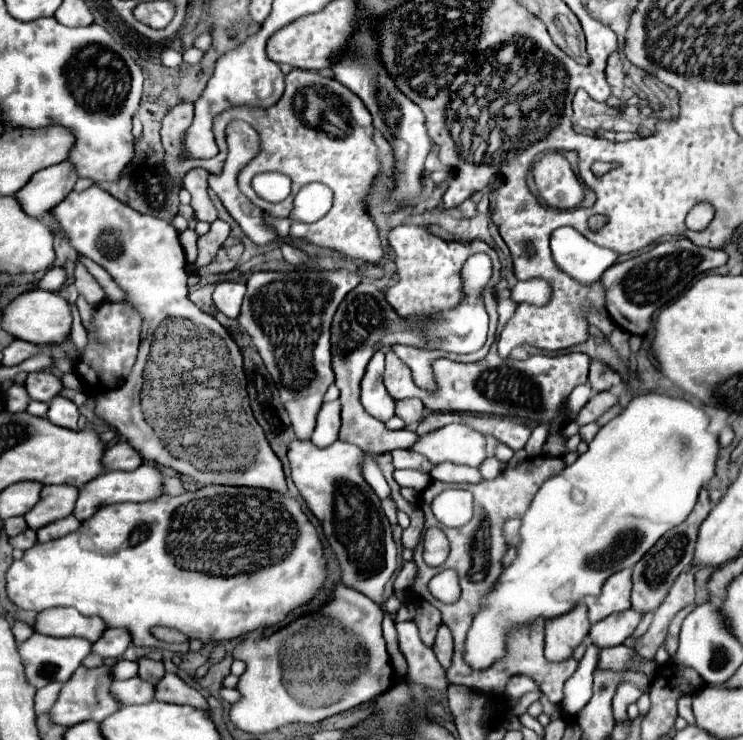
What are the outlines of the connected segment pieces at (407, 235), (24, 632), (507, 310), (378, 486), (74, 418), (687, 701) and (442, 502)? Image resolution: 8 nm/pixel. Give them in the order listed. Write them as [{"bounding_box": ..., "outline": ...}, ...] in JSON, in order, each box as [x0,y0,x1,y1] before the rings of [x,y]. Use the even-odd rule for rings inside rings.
[{"bounding_box":[386,226,496,316],"outline":[[[396,226],[388,234],[388,242],[394,250],[398,282],[386,290],[386,300],[402,316],[410,316],[410,314],[428,316],[428,314],[434,314],[436,310],[450,310],[450,306],[456,306],[456,302],[460,302],[463,296],[460,270],[464,262],[476,252],[490,254],[492,262],[496,264],[496,252],[486,242],[472,240],[466,244],[458,240],[444,240],[444,238],[432,236],[424,226],[416,226],[416,228]]]},{"bounding_box":[12,622,34,642],"outline":[[[16,622],[16,624],[12,626],[12,632],[14,632],[16,642],[24,642],[24,640],[28,640],[28,636],[32,636],[32,632],[34,632],[34,630],[32,630],[28,624]]]},{"bounding_box":[498,298,518,334],"outline":[[[500,298],[500,300],[498,300],[498,334],[501,333],[506,322],[508,322],[509,319],[512,318],[512,315],[514,315],[514,312],[516,312],[516,306],[518,306],[518,304],[516,304],[514,300],[510,300],[510,298]]]},{"bounding_box":[360,458,390,500],"outline":[[[364,458],[362,464],[360,464],[360,468],[362,468],[364,480],[372,486],[372,490],[376,492],[376,496],[378,496],[380,500],[390,498],[390,486],[388,486],[386,478],[382,476],[382,470],[380,470],[380,466],[376,464],[376,460],[374,460],[374,458]]]},{"bounding_box":[46,396,78,430],"outline":[[[56,396],[50,400],[50,406],[48,406],[48,414],[46,418],[50,422],[56,422],[56,426],[68,426],[70,430],[78,430],[76,422],[78,422],[78,406],[64,398],[64,396]]]},{"bounding_box":[678,696,696,724],"outline":[[[690,696],[680,698],[680,702],[678,702],[678,712],[680,712],[680,716],[682,716],[688,724],[696,724],[694,714],[692,714],[692,698],[690,698]]]},{"bounding_box":[432,490,472,528],"outline":[[[446,490],[432,502],[432,512],[448,528],[464,526],[472,520],[472,494],[468,490]]]}]

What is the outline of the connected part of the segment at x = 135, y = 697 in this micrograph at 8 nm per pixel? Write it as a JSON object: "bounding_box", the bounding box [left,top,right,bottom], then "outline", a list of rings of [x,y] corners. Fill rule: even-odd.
{"bounding_box":[112,676,152,704],"outline":[[[140,676],[128,678],[128,680],[118,680],[112,684],[112,694],[122,702],[122,704],[144,704],[152,700],[152,682],[142,680]]]}

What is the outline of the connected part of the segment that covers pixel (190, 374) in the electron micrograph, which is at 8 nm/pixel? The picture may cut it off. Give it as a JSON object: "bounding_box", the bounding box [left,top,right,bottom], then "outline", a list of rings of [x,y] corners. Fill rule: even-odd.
{"bounding_box":[54,186,288,494],"outline":[[[90,186],[84,192],[70,192],[54,210],[54,216],[58,220],[58,224],[64,228],[64,232],[68,234],[70,244],[84,256],[92,258],[96,264],[100,264],[110,276],[112,280],[124,290],[126,294],[126,302],[142,316],[142,328],[140,328],[140,352],[138,352],[138,360],[130,372],[130,376],[126,378],[126,382],[120,388],[108,390],[106,394],[96,396],[96,414],[106,420],[112,428],[118,430],[120,436],[124,436],[128,442],[132,442],[132,446],[136,446],[136,450],[140,450],[140,454],[144,454],[144,460],[156,462],[158,466],[166,466],[172,468],[176,472],[180,472],[182,476],[188,476],[192,482],[208,486],[208,484],[222,484],[222,486],[250,486],[250,488],[264,488],[264,490],[272,490],[272,492],[280,492],[280,494],[288,494],[288,486],[284,480],[284,470],[280,460],[276,458],[276,454],[272,452],[272,448],[268,446],[266,438],[264,438],[264,430],[260,428],[260,424],[254,420],[250,404],[248,404],[248,394],[246,394],[246,376],[242,370],[242,354],[240,348],[236,346],[236,342],[232,340],[232,336],[224,330],[224,326],[220,326],[220,322],[202,312],[194,302],[190,302],[188,298],[188,274],[186,274],[186,256],[178,238],[178,230],[160,218],[154,216],[146,216],[140,214],[136,210],[132,210],[130,206],[122,204],[120,200],[116,200],[114,196],[110,196],[106,190],[98,188],[98,186]]]}

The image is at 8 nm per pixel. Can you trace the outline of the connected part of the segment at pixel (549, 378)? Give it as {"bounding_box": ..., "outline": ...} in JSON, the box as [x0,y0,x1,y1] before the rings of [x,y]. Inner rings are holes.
{"bounding_box":[384,342,590,456],"outline":[[[494,342],[488,356],[474,364],[460,364],[446,358],[436,360],[434,374],[440,390],[436,394],[428,394],[412,382],[412,372],[406,368],[406,364],[402,364],[394,352],[388,352],[384,384],[394,400],[420,398],[430,412],[472,412],[490,416],[510,416],[530,426],[550,424],[554,428],[554,434],[550,434],[550,438],[546,440],[544,454],[566,456],[566,438],[560,432],[560,424],[564,424],[564,402],[578,384],[584,384],[588,380],[588,364],[590,358],[586,354],[530,356],[526,360],[500,358]]]}

